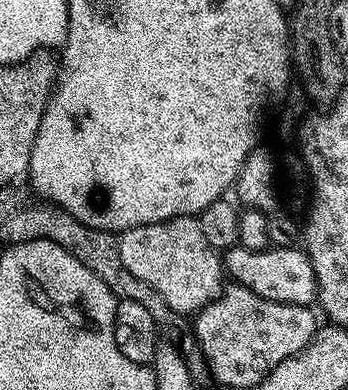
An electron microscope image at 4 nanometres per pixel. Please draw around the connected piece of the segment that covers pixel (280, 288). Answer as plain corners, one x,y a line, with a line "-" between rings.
241,245
232,246
230,250
222,251
221,266
225,274
231,277
232,283
249,288
249,292
257,292
257,296
265,300
311,306
319,293
313,264
306,249
298,245
271,246
266,250
250,250

